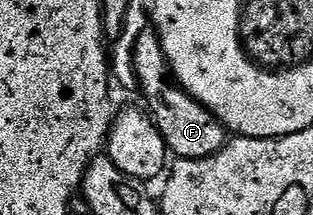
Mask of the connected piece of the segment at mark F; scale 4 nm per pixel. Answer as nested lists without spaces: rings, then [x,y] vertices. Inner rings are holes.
[[[145,27],[132,45],[132,69],[140,80],[140,89],[148,100],[147,112],[155,121],[158,131],[165,140],[165,146],[173,158],[181,161],[206,159],[227,145],[230,137],[224,124],[209,111],[205,105],[198,103],[187,90],[177,84],[168,68],[166,55],[160,52],[160,39],[155,29]]]

